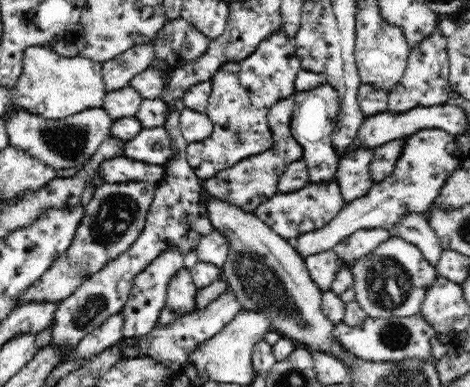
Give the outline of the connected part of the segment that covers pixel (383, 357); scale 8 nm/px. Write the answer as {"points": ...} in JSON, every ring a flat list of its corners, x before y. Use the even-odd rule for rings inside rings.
{"points":[[415,313,412,317,389,317,389,319,367,319,357,327,347,326,340,322,335,324,335,340,345,348,351,356,363,361,377,363,400,362,403,360,435,361,432,355,432,337,436,335,433,327,423,318,423,314]]}

